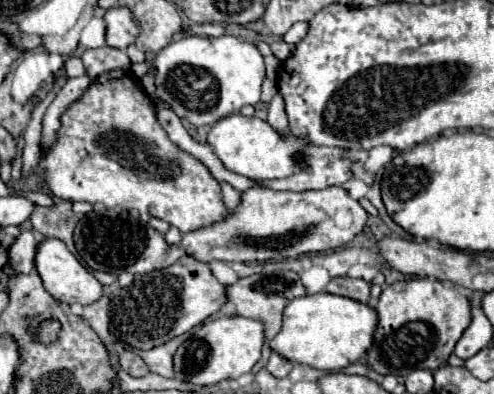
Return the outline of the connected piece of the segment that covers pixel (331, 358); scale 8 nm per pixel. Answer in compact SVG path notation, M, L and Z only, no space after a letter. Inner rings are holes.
M331 293L303 295L289 301L287 309L283 309L281 331L269 341L269 347L291 363L309 365L321 371L337 371L367 355L375 327L377 313L369 305Z

